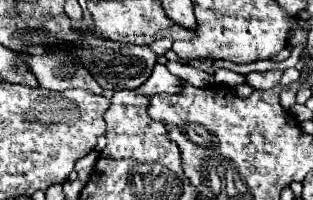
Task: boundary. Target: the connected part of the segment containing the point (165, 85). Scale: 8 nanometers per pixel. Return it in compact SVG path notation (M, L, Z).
M156 63L148 81L136 89L138 95L150 95L150 97L156 93L176 93L176 91L180 91L180 79L168 73L168 67L162 63Z

